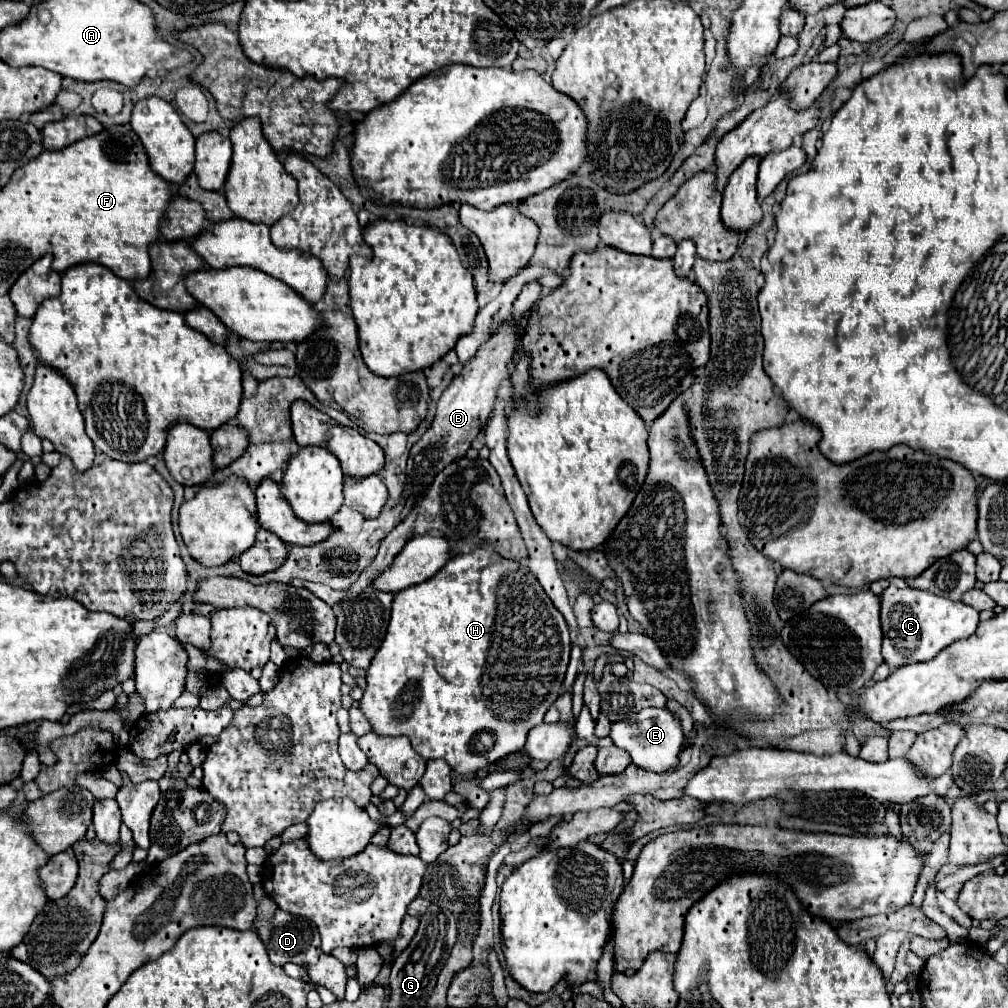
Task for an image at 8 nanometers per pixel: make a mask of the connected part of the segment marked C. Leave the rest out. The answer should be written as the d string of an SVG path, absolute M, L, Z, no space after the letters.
M892 584L882 594L880 618L884 630L882 656L884 662L890 666L890 672L908 662L932 660L940 650L944 650L952 642L972 636L978 626L978 612L964 602L952 602L930 592L914 588L896 588Z

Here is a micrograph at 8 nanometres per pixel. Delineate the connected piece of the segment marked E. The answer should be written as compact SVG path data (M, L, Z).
M646 708L638 712L632 720L626 722L612 722L610 724L610 738L616 746L630 752L632 762L646 770L664 772L678 764L678 754L682 750L684 734L680 720L668 708Z

